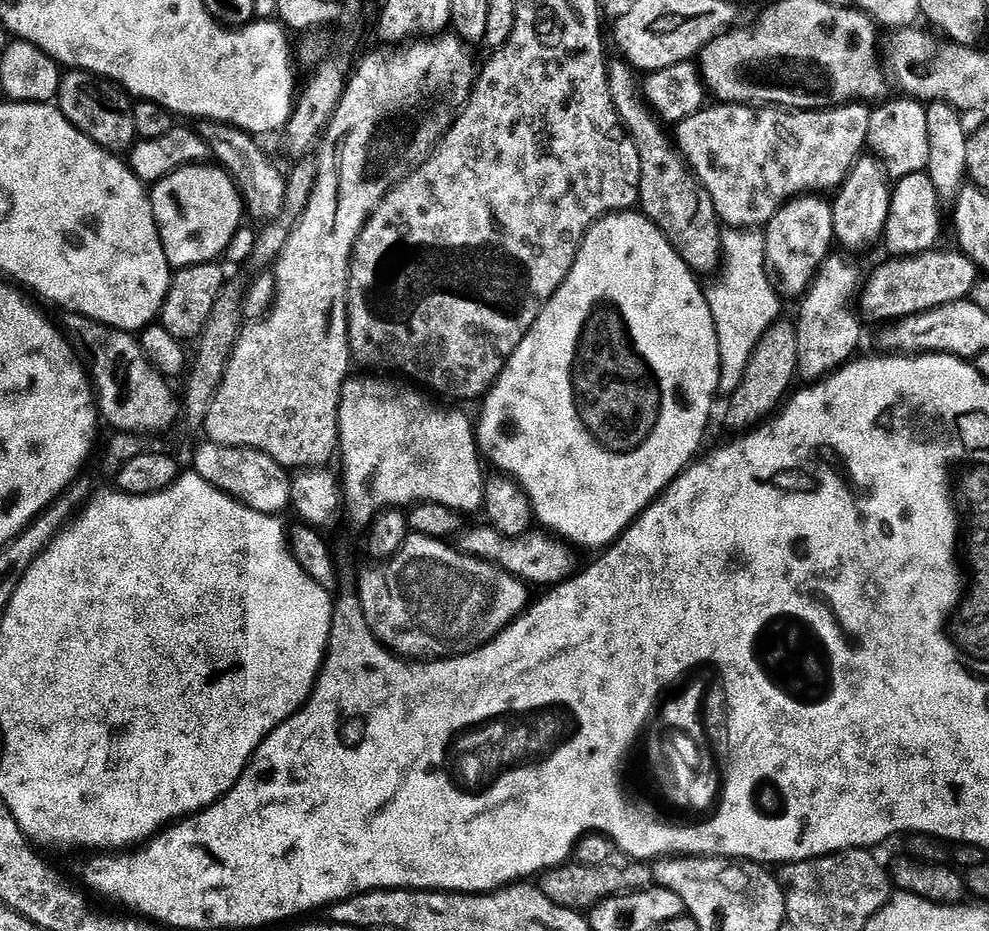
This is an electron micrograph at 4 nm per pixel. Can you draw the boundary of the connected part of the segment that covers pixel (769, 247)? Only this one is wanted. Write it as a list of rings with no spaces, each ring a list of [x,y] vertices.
[[[820,194],[793,197],[780,208],[778,214],[764,230],[766,242],[766,260],[769,273],[776,279],[779,291],[783,295],[799,297],[808,289],[817,270],[831,253],[832,240],[836,235],[833,230],[833,210],[831,201]]]

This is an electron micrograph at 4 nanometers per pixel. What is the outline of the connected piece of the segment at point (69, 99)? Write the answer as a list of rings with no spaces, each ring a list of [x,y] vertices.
[[[68,70],[61,75],[60,89],[55,98],[61,114],[82,134],[86,134],[107,152],[126,154],[133,151],[133,144],[138,137],[134,126],[134,110],[136,104],[120,85],[93,72]]]

